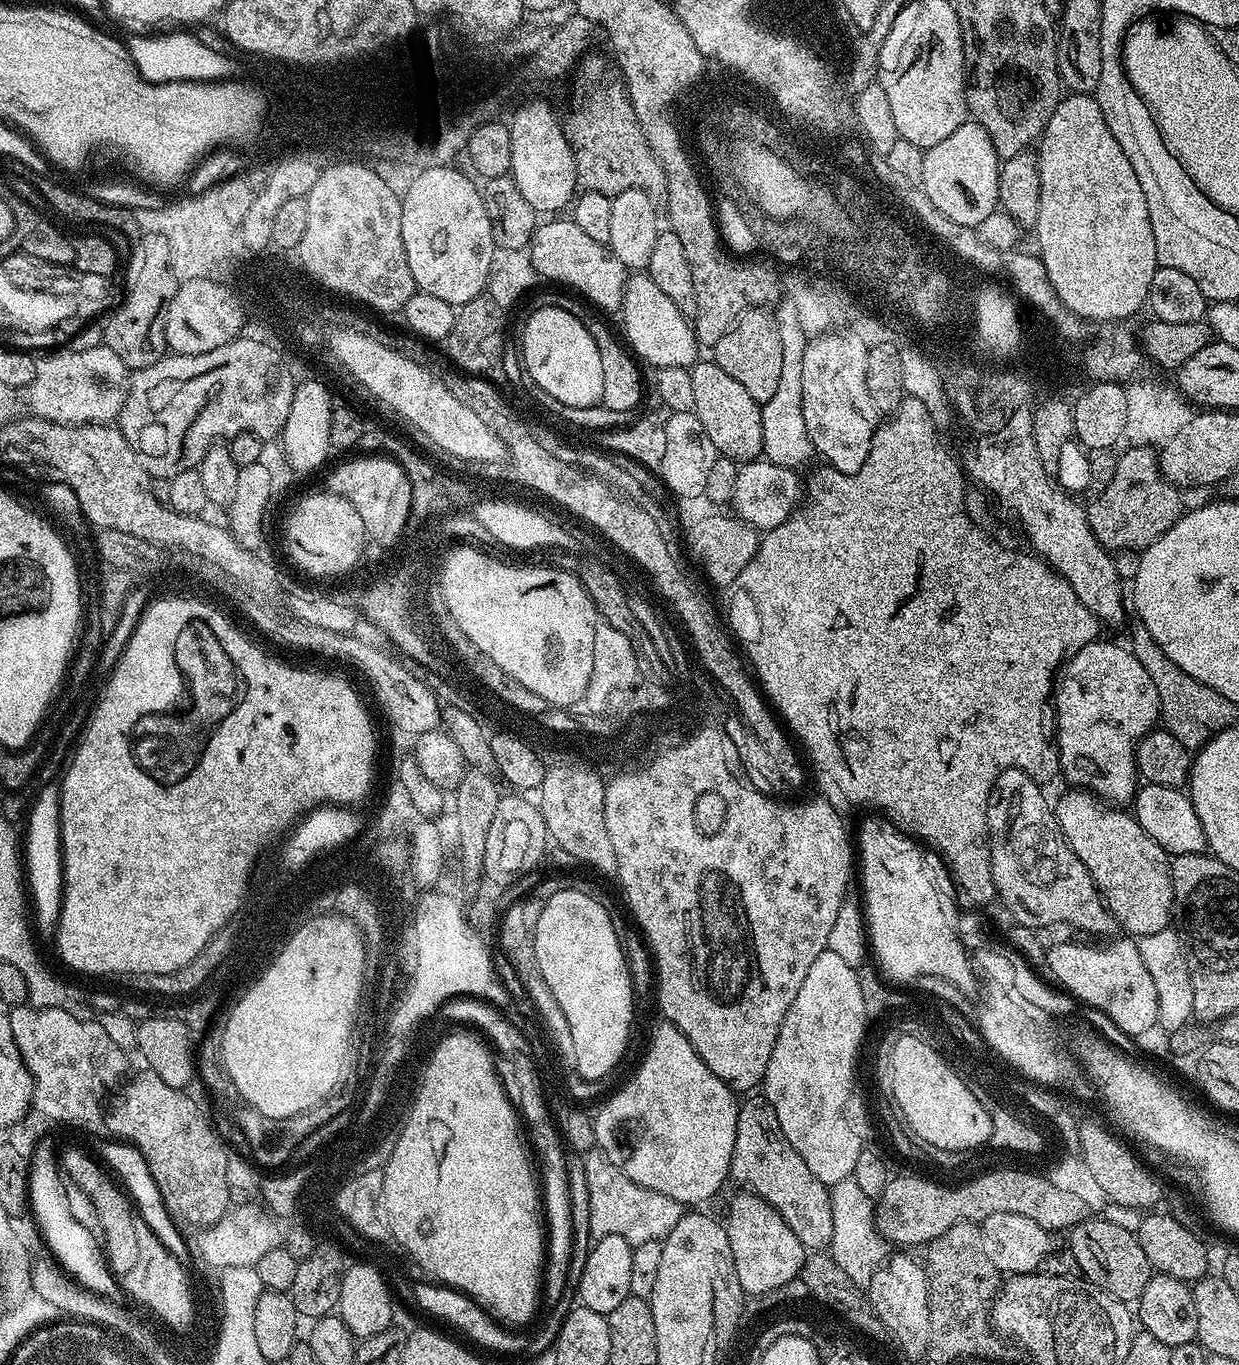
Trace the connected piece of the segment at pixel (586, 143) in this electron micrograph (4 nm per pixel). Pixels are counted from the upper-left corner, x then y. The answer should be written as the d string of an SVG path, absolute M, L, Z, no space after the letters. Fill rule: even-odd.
M585 55L574 72L572 113L568 120L566 116L563 125L576 163L577 189L613 197L622 194L622 190L641 188L649 196L659 197L659 192L661 195L668 190L666 170L662 170L648 145L638 114L634 114L623 75L609 57L608 60L604 56Z

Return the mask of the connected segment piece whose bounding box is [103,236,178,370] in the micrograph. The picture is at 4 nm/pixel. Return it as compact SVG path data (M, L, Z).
M148 236L139 248L132 248L126 262L128 269L124 272L124 284L122 280L122 299L103 321L103 347L114 350L128 369L135 370L151 364L154 359L154 353L148 349L148 335L152 332L152 323L155 320L157 323L168 301L176 293L178 281L172 270L173 258L169 255L168 244L161 236Z

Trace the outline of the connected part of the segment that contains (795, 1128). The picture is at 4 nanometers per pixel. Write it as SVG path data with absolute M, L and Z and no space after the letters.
M827 951L818 954L814 966L806 973L802 982L802 990L798 990L798 998L786 1010L786 1018L780 1027L778 1038L774 1042L774 1050L770 1054L770 1066L766 1066L762 1095L774 1106L774 1114L778 1114L778 1126L782 1134L798 1150L802 1162L818 1178L818 1182L834 1185L849 1179L858 1163L858 1154L866 1151L864 1144L870 1140L865 1131L864 1113L860 1101L851 1097L853 1052L856 1052L857 1040L860 1038L861 1009L863 1000L856 987L859 981L857 969L846 966L838 954Z

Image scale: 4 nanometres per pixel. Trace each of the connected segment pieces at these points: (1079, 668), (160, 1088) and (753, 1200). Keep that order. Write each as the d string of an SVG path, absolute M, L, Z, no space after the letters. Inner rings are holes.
M1097 638L1092 643L1082 646L1082 650L1078 650L1078 654L1074 654L1071 660L1065 663L1062 669L1062 675L1059 677L1058 683L1054 688L1054 707L1056 709L1056 746L1060 750L1060 770L1063 779L1068 779L1069 785L1075 786L1080 790L1095 792L1101 800L1113 805L1124 806L1135 797L1138 791L1138 773L1136 770L1136 747L1139 746L1140 740L1148 732L1153 731L1157 727L1160 720L1160 703L1158 702L1158 689L1154 686L1154 681L1150 679L1150 674L1146 674L1146 666L1142 666L1142 662L1138 662L1138 658L1134 658L1131 647L1120 644L1111 644L1105 638Z
M151 1070L143 1071L111 1097L103 1127L108 1127L112 1135L109 1137L139 1150L158 1186L158 1194L162 1194L166 1210L177 1224L189 1224L193 1230L209 1228L230 1209L226 1178L229 1149L224 1149L223 1142L216 1137L213 1123L205 1125L191 1101L180 1096L179 1088L166 1086Z
M740 1190L737 1193L728 1208L726 1219L730 1254L734 1254L734 1270L738 1270L738 1282L742 1290L749 1297L760 1298L772 1285L791 1285L797 1279L804 1266L806 1249L802 1242L798 1242L794 1230L786 1226L782 1214L774 1210L774 1206L767 1204L755 1192Z

